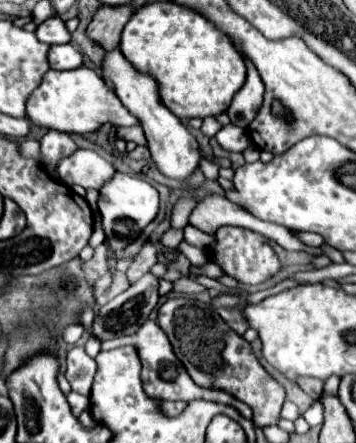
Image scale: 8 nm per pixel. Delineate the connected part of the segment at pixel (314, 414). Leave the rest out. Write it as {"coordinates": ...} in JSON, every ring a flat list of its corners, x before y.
{"coordinates":[[314,400,312,406,302,414,306,418,306,422,310,426,316,426,316,424,322,424,322,418,324,418,324,408,322,408,322,402,320,400]]}

